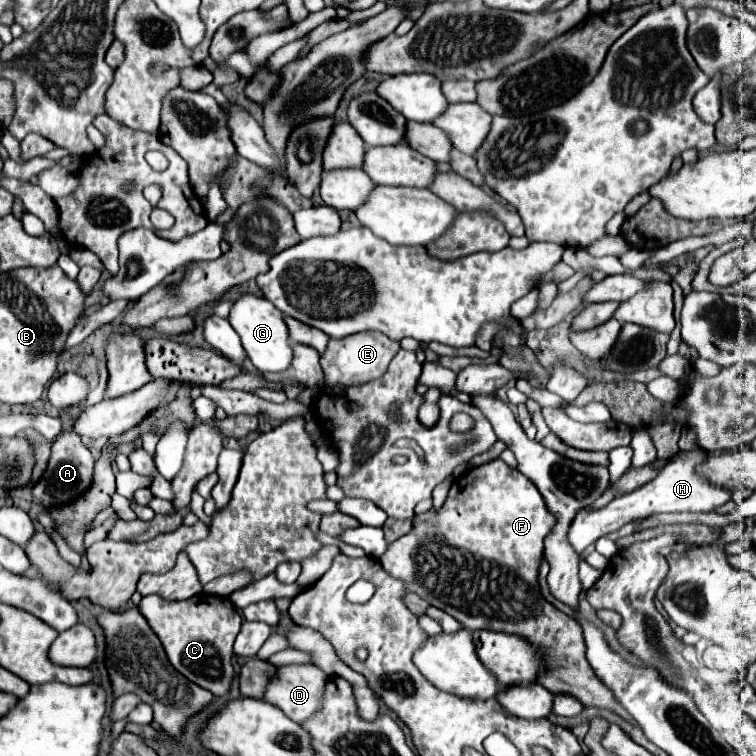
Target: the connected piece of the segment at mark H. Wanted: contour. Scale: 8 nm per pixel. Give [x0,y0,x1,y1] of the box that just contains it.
[567,448,733,590]

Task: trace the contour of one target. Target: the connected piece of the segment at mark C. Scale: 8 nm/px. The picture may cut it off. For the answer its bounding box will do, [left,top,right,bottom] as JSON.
[139,594,241,696]

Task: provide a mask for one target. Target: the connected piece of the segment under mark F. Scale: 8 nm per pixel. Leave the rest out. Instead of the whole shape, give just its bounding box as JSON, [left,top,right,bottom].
[379,458,639,726]

